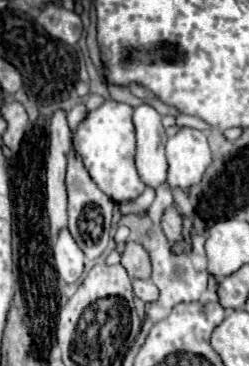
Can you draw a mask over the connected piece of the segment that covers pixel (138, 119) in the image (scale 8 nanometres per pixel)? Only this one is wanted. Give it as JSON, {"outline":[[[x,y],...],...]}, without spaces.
{"outline":[[[147,103],[133,107],[133,125],[137,131],[135,165],[147,187],[159,187],[167,179],[165,129],[161,115]]]}

